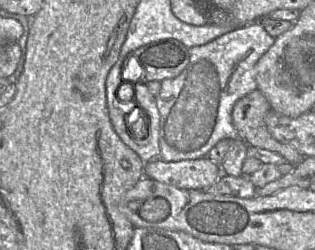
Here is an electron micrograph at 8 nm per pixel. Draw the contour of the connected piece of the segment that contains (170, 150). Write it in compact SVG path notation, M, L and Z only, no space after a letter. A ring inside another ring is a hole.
M256 21L189 49L187 66L177 77L161 81L161 90L156 97L160 115L160 159L165 162L199 159L207 157L212 147L222 139L241 139L233 125L232 109L239 99L257 89L256 64L274 42L275 38L268 34L260 21Z

